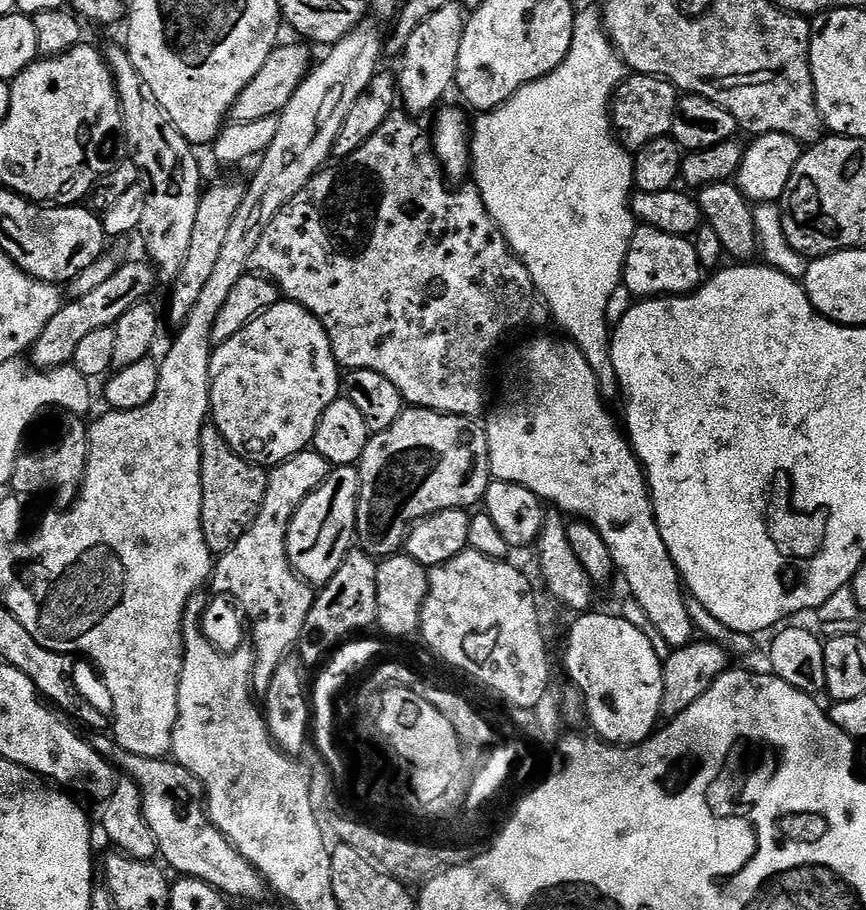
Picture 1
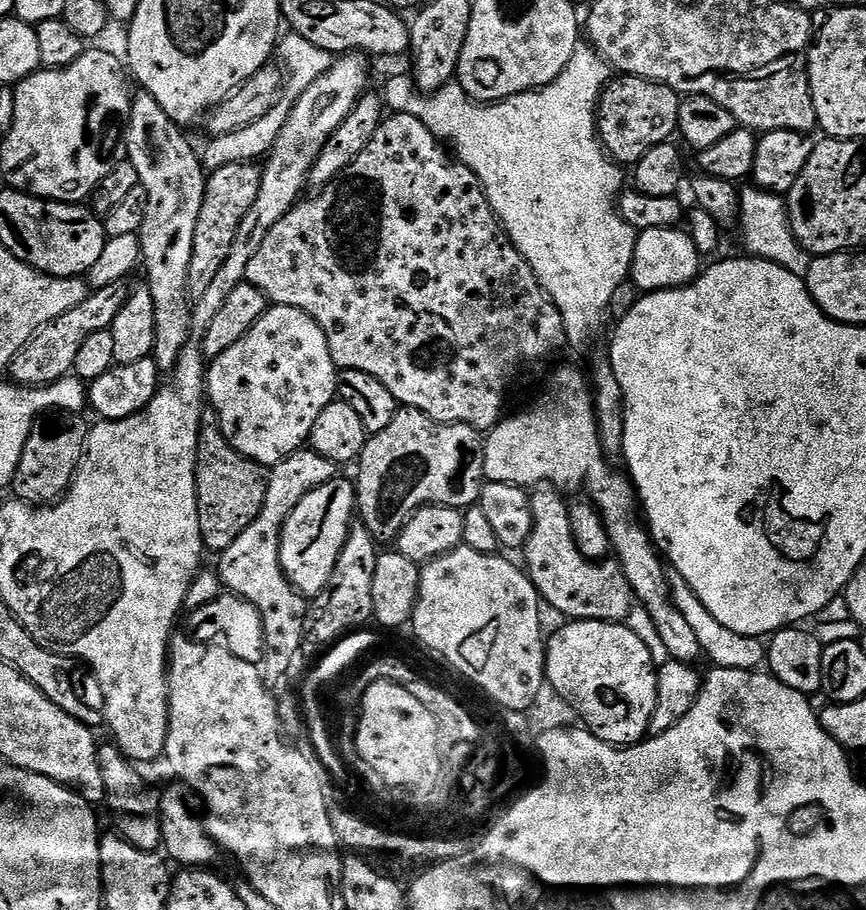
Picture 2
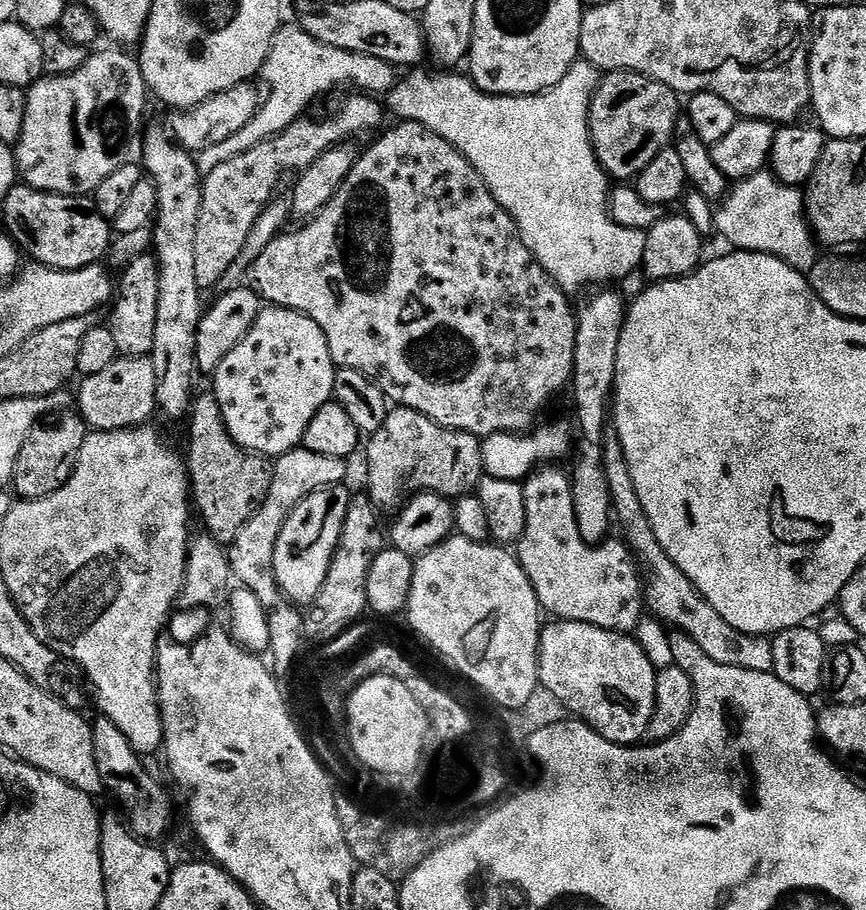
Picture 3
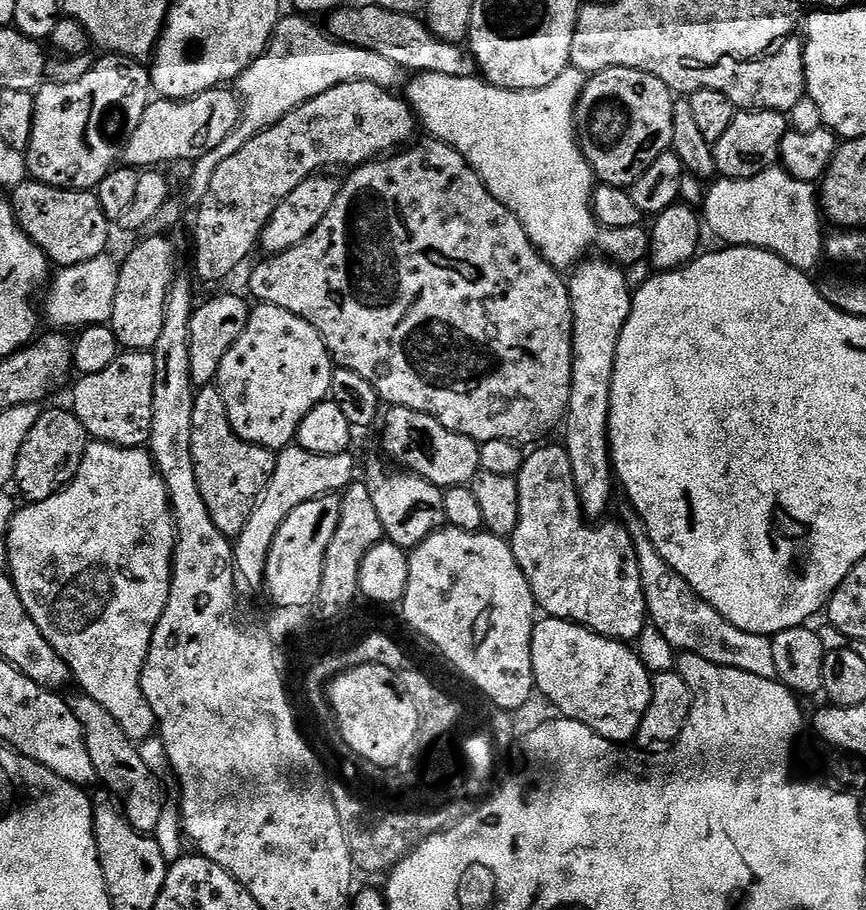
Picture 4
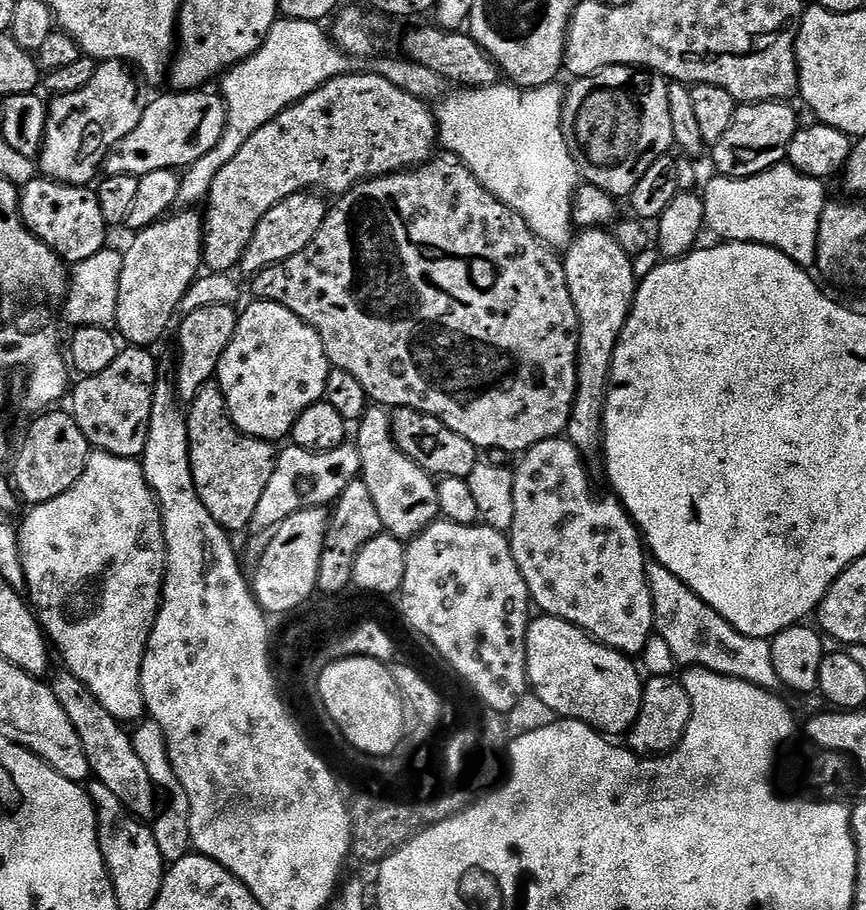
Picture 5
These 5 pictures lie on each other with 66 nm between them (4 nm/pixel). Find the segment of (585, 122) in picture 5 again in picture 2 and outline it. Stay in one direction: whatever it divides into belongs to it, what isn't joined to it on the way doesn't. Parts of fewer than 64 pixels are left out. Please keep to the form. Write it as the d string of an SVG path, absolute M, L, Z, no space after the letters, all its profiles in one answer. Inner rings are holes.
M623 74L609 79L604 93L600 96L598 109L598 135L605 152L621 166L635 166L642 158L642 154L646 154L646 150L659 144L669 143L678 132L676 123L678 122L681 99L681 93L676 92L670 86L660 84L657 80L647 80Z

